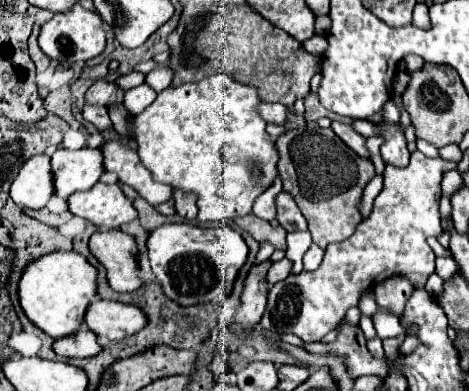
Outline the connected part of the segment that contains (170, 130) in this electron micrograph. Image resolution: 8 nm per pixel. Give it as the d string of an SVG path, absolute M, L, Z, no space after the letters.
M216 73L216 75L210 75L198 83L184 83L180 87L168 87L164 89L162 93L158 93L156 101L146 107L140 115L134 117L134 125L136 125L136 141L138 141L138 155L142 159L142 163L152 171L154 179L160 181L160 183L166 183L166 185L172 185L172 187L182 187L194 195L198 195L198 215L196 215L196 221L200 223L220 223L220 221L228 221L228 219L236 219L236 217L244 217L248 213L252 213L252 205L254 205L254 199L266 189L270 187L270 183L274 181L274 177L278 175L276 171L276 147L274 147L274 139L266 133L266 125L264 125L264 119L260 119L256 115L256 105L260 103L258 95L256 95L256 89L254 87L248 87L248 85L242 85L234 79L230 79L228 75L224 73Z

